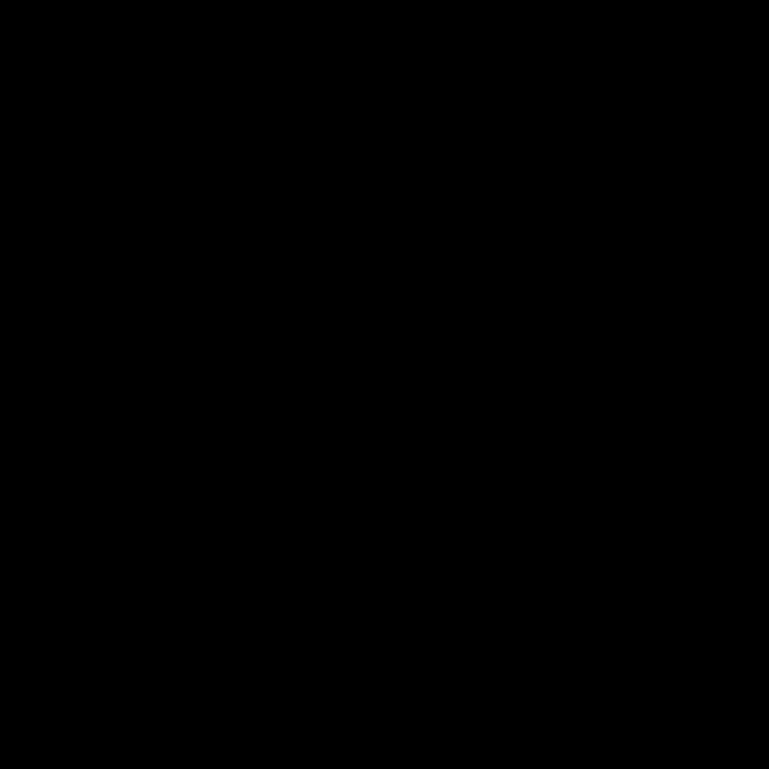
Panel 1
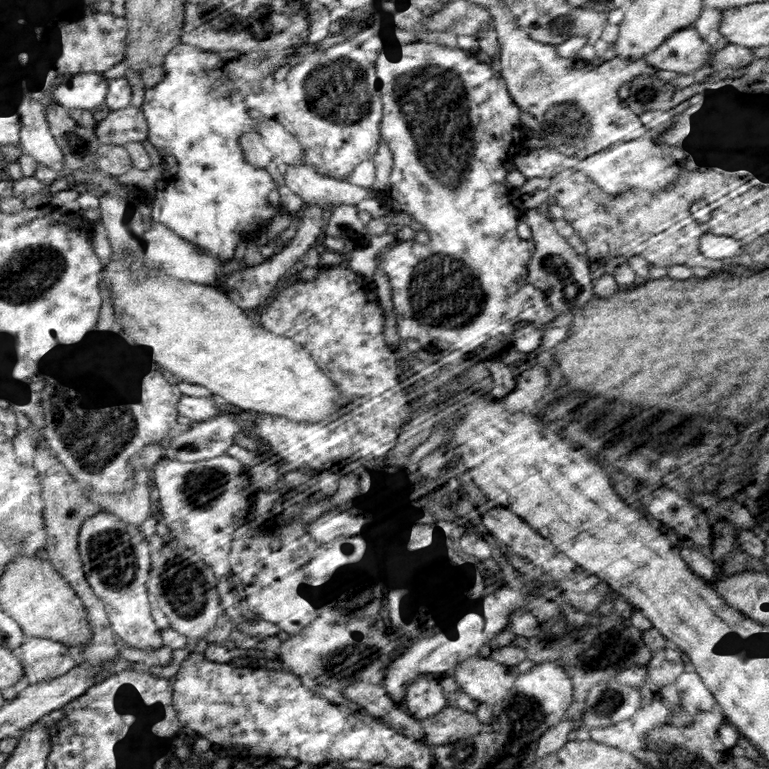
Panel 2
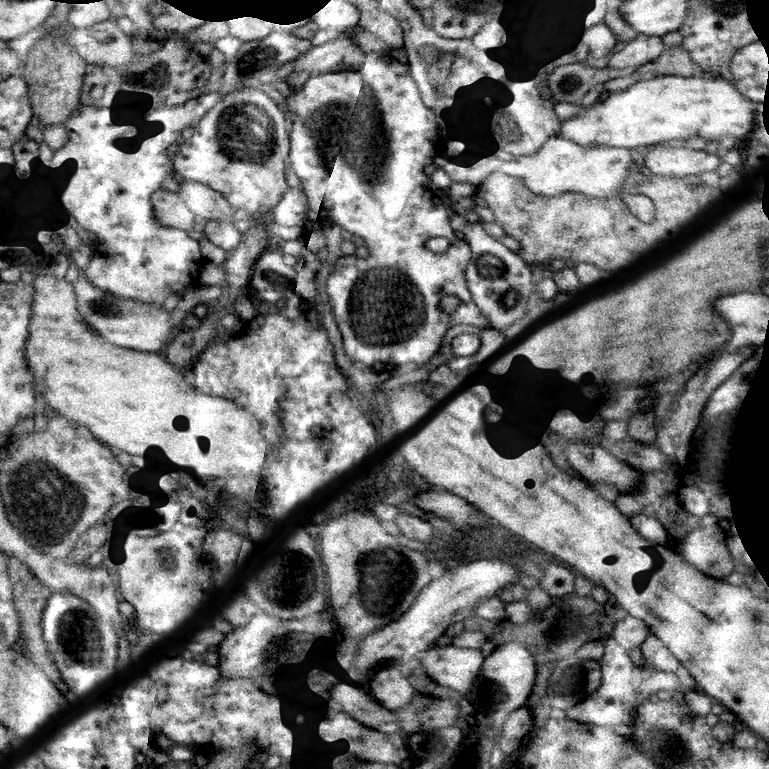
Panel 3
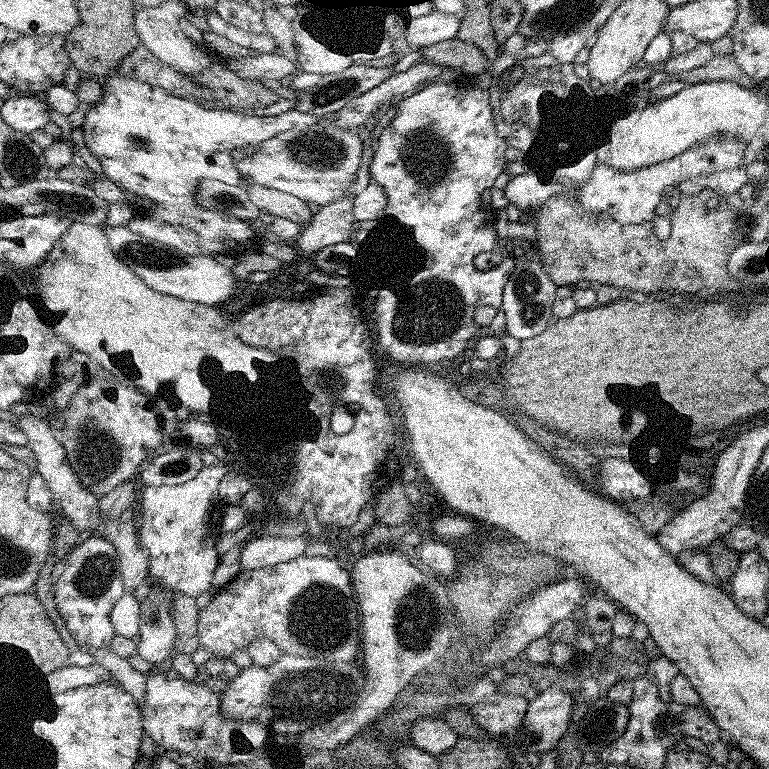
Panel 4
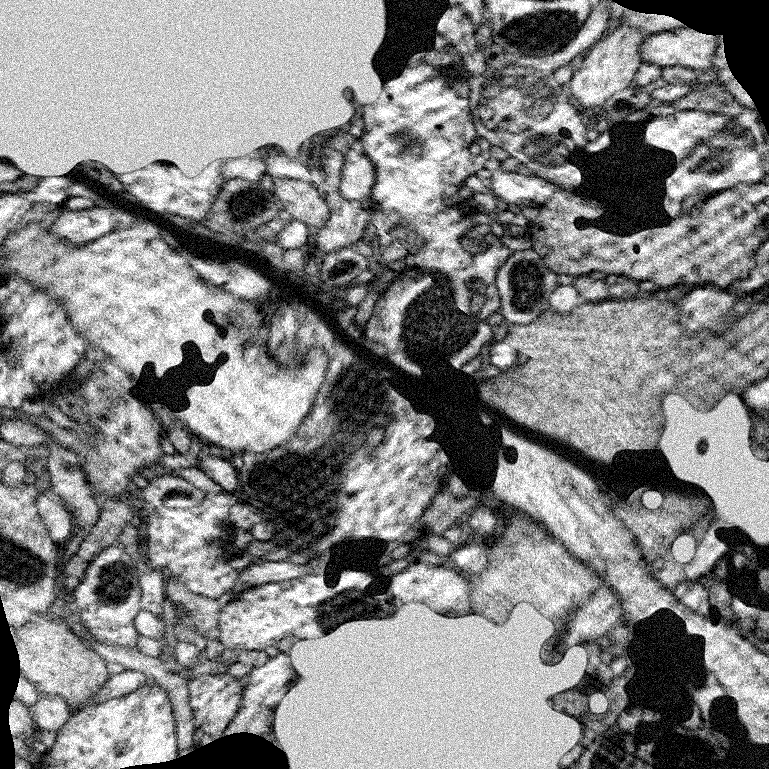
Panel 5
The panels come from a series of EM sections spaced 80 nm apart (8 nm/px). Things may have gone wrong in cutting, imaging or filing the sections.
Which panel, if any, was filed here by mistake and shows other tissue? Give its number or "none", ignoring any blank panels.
none

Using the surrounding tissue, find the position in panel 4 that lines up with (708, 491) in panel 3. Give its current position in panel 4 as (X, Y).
(762, 528)

